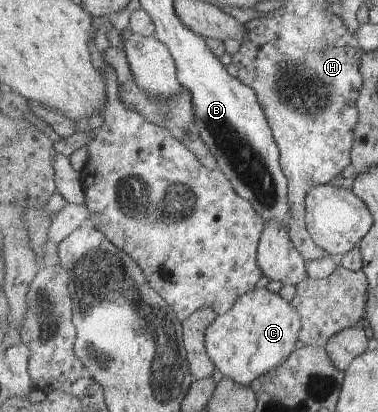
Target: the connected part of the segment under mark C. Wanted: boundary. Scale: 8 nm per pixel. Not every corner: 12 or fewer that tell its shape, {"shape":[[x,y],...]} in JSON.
{"shape":[[265,287],[208,326],[226,378],[255,386],[296,351],[303,319]]}

